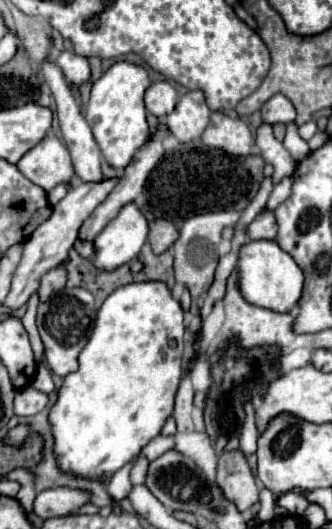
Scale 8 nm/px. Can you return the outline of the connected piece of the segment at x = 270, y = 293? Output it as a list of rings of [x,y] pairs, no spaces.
[[[249,241],[241,245],[237,271],[237,287],[249,303],[279,313],[287,313],[289,309],[297,307],[303,289],[303,271],[293,261],[293,257],[285,253],[275,241]]]

